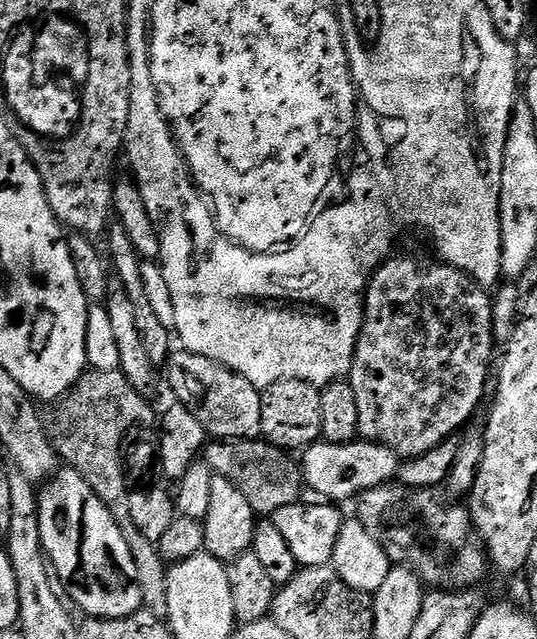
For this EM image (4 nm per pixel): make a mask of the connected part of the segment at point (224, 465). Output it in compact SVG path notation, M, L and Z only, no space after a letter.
M268 441L257 442L242 442L234 446L237 448L227 452L226 455L223 448L217 447L210 453L207 463L214 472L224 475L227 481L231 481L239 488L258 516L265 517L274 511L283 509L283 505L298 502L297 479L299 483L299 475L296 470L293 472L285 464L285 459L281 456L284 455L282 448L275 447Z

